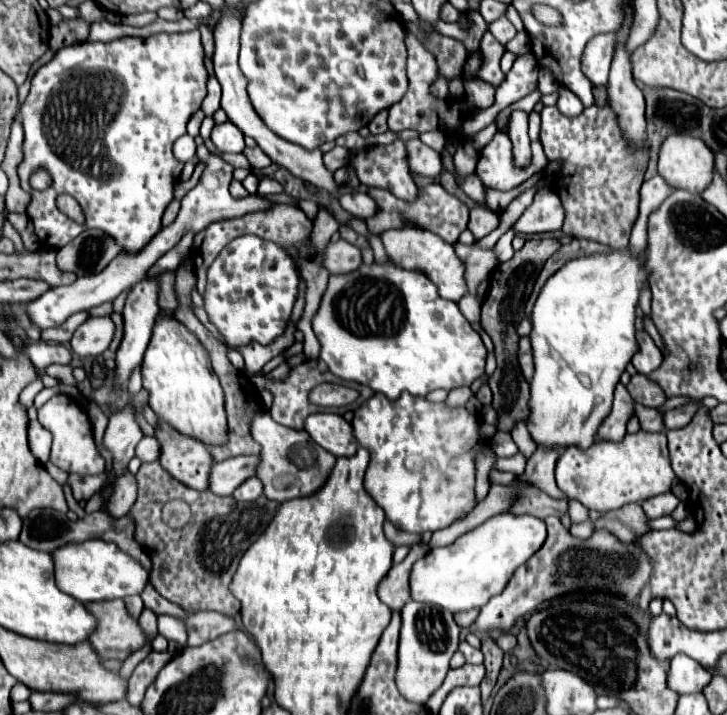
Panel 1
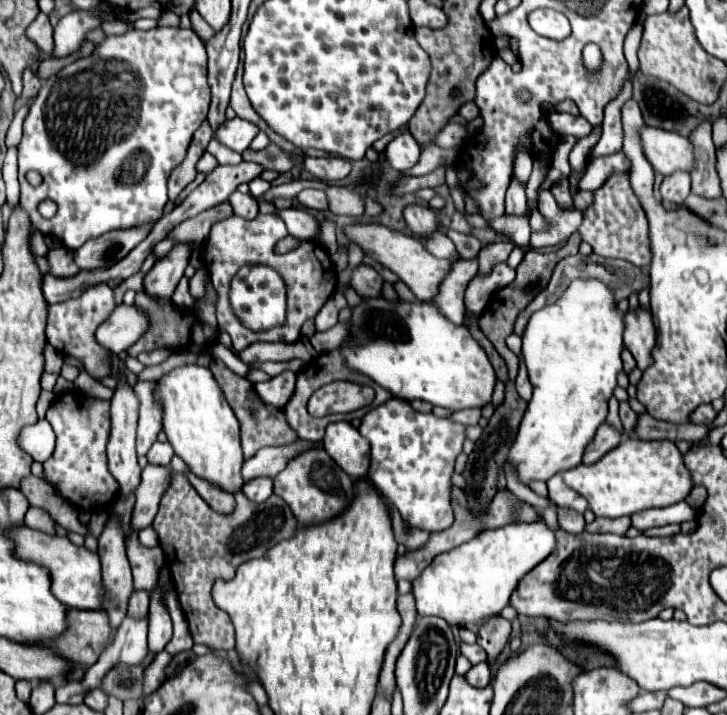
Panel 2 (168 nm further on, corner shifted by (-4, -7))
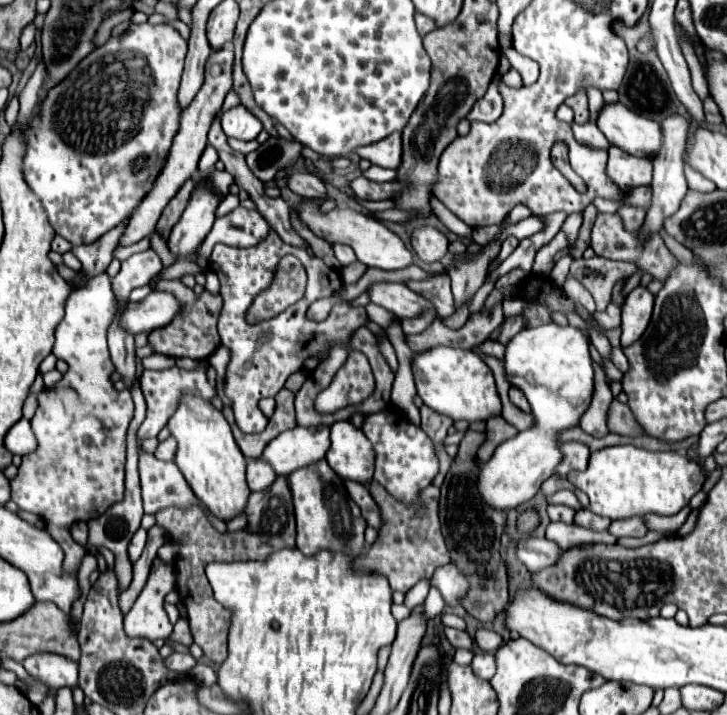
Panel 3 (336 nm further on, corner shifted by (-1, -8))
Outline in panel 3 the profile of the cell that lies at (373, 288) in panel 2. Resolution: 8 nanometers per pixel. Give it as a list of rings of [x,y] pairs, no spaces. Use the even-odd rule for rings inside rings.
[[[374,283],[368,287],[372,303],[392,311],[400,319],[414,319],[426,311],[434,311],[434,305],[408,289],[404,283]]]

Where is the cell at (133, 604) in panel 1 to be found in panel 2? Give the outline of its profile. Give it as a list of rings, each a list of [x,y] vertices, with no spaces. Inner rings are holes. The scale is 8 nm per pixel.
[[[133,592],[129,598],[127,616],[129,618],[145,618],[149,614],[149,594],[147,592]]]

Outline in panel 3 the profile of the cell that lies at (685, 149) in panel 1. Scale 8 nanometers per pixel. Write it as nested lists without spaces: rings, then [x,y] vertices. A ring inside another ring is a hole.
[[[604,103],[596,125],[614,147],[630,155],[646,157],[656,155],[660,149],[660,125],[652,119],[634,115],[634,111],[622,107],[622,103]]]

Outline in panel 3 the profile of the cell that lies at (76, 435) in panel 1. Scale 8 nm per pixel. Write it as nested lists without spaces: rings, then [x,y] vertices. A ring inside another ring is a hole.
[[[106,273],[88,281],[86,287],[74,289],[72,295],[68,297],[66,317],[56,327],[56,343],[52,349],[52,353],[68,353],[68,371],[56,385],[44,389],[38,395],[38,409],[30,421],[32,431],[38,439],[38,447],[34,449],[34,453],[22,457],[16,477],[10,479],[12,501],[20,509],[40,515],[46,521],[46,531],[52,535],[52,539],[62,547],[66,555],[62,567],[74,573],[78,573],[80,563],[86,555],[86,549],[72,539],[70,525],[78,521],[96,519],[98,515],[102,515],[102,511],[106,511],[106,507],[112,507],[114,503],[118,503],[124,491],[126,435],[128,425],[134,417],[134,403],[130,393],[116,391],[110,381],[110,375],[114,373],[114,365],[106,345],[106,327],[110,325],[114,311],[116,311],[114,293],[110,287],[110,277]]]

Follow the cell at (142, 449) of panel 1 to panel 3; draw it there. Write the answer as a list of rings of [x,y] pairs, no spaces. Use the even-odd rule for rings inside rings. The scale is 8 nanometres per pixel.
[[[168,437],[166,441],[162,441],[154,453],[158,459],[164,459],[164,461],[172,461],[174,455],[176,455],[176,443],[174,443],[174,437]]]

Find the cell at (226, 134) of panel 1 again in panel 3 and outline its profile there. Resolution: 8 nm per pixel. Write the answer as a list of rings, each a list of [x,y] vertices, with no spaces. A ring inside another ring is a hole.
[[[242,105],[232,107],[230,111],[222,113],[222,129],[228,137],[236,137],[242,141],[252,141],[262,131],[260,119]]]

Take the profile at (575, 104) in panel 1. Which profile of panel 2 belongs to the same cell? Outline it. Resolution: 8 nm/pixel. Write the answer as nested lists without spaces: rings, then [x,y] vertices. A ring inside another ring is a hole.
[[[551,112],[549,114],[549,124],[561,136],[571,134],[571,136],[583,138],[583,136],[589,136],[591,130],[593,130],[593,126],[585,118],[573,116],[573,114],[567,114],[567,112]]]

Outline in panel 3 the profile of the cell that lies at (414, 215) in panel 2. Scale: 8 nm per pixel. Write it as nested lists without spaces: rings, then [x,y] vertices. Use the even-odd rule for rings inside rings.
[[[418,227],[412,235],[412,249],[424,263],[436,263],[448,253],[448,239],[434,227]]]

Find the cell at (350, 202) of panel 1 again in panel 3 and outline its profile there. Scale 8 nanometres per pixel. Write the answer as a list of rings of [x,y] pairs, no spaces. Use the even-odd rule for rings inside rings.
[[[292,173],[286,181],[290,191],[304,199],[324,199],[326,197],[326,187],[324,181],[320,181],[312,173]]]

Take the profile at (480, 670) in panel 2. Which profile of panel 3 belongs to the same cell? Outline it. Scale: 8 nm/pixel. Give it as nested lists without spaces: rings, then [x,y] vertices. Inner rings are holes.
[[[476,653],[474,661],[472,661],[472,669],[480,679],[492,679],[496,673],[496,661],[492,653]]]

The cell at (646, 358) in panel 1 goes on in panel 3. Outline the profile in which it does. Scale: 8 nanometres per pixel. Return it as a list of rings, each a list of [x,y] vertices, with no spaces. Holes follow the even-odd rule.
[[[638,285],[630,291],[622,307],[622,347],[628,347],[644,333],[652,315],[652,305],[654,295],[646,287]]]

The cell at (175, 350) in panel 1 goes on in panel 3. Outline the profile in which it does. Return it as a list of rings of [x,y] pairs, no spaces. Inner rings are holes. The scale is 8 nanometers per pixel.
[[[184,395],[176,413],[168,421],[168,429],[178,441],[174,461],[194,495],[210,509],[214,517],[222,519],[224,523],[240,515],[250,495],[246,485],[246,457],[242,451],[238,451],[230,423],[224,419],[222,411],[218,411],[210,401]]]

